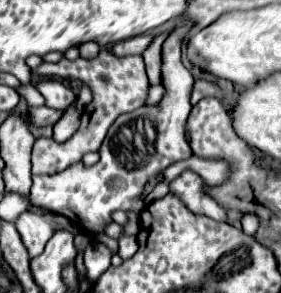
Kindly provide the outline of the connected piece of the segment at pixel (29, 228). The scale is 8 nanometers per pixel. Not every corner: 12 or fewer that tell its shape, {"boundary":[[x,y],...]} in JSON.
{"boundary":[[24,212],[16,228],[28,254],[38,256],[58,228],[74,235],[74,222],[60,214]]}

